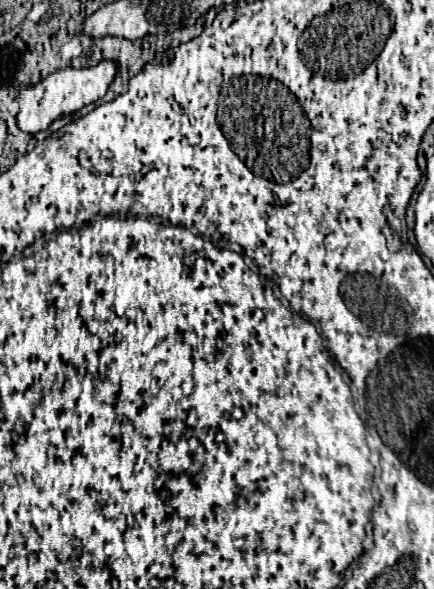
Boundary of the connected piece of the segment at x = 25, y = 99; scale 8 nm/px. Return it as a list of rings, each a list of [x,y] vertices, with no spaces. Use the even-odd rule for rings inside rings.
[[[102,59],[100,63],[92,65],[92,67],[66,67],[62,71],[56,71],[52,75],[48,75],[46,79],[38,81],[36,85],[24,85],[20,87],[20,113],[18,113],[18,127],[26,133],[38,133],[48,129],[48,125],[62,117],[62,115],[70,115],[78,109],[82,109],[84,105],[96,103],[98,99],[104,97],[108,85],[112,83],[116,75],[116,65],[112,61]]]

